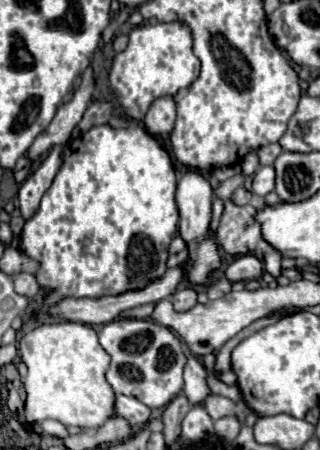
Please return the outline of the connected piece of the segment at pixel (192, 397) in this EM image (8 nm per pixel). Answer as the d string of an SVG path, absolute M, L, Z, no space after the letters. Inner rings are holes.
M184 348L184 354L188 358L184 366L184 394L188 396L190 404L202 404L204 398L210 394L206 386L206 368L188 348Z

